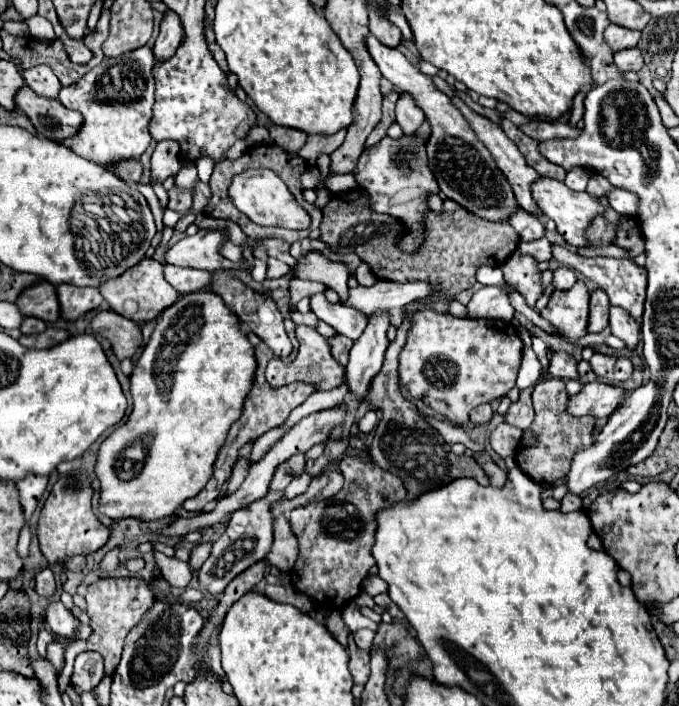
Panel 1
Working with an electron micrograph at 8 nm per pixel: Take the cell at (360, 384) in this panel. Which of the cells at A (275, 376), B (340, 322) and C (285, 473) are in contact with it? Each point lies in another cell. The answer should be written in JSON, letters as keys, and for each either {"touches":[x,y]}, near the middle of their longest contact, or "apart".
{"A":{"touches":[344,374]},"B":{"touches":[362,332]},"C":"apart"}

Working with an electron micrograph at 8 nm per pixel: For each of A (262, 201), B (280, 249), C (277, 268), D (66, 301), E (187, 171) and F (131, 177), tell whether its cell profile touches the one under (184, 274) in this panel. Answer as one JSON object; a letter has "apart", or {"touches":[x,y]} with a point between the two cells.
{"A":"apart","B":"apart","C":"apart","D":"apart","E":"apart","F":"apart"}

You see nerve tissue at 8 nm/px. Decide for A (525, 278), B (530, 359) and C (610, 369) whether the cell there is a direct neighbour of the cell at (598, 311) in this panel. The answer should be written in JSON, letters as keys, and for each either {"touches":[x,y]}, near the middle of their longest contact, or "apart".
{"A":"apart","B":"apart","C":"apart"}

